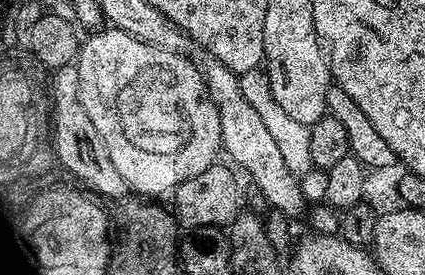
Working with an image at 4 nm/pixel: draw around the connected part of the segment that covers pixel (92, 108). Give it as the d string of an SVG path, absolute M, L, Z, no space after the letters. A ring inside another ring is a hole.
M101 28L90 34L93 35L90 38L86 37L82 41L81 49L77 51L75 59L79 84L81 85L79 91L81 102L85 105L87 116L91 116L91 124L95 124L95 132L99 132L99 136L103 136L103 144L107 144L111 164L115 164L115 168L119 171L119 176L125 182L126 187L132 193L134 190L137 194L161 194L164 190L172 192L176 190L179 184L183 184L183 180L191 180L191 176L199 176L199 172L203 172L203 168L214 165L218 161L217 153L220 155L223 150L221 145L221 124L217 105L213 102L213 97L209 94L208 87L205 86L205 79L201 77L198 63L185 58L189 56L184 53L165 50L162 46L152 46L149 42L139 40L135 36L116 28Z

